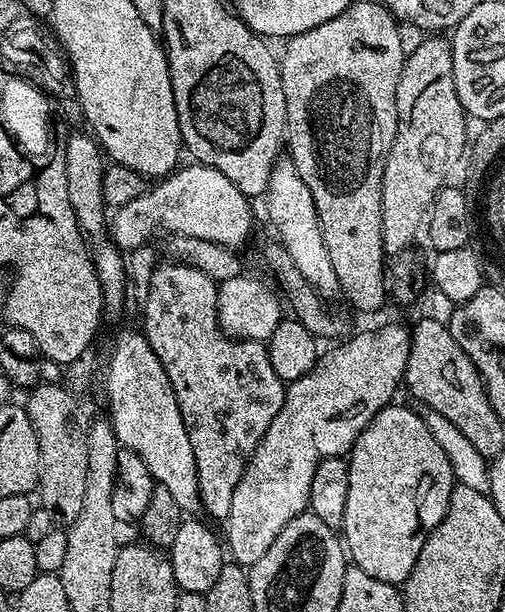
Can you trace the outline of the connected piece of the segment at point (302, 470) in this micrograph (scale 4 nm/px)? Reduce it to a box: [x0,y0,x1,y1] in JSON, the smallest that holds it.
[224,324,411,566]

